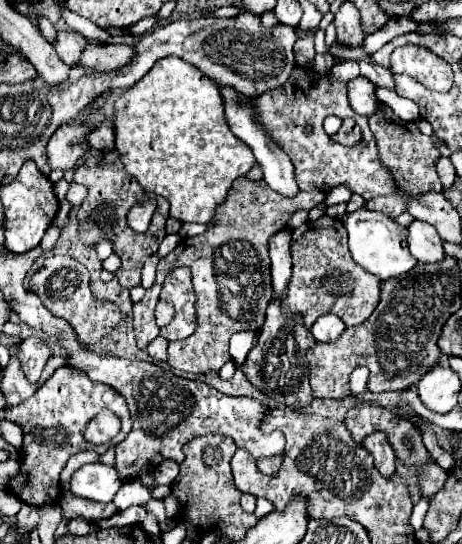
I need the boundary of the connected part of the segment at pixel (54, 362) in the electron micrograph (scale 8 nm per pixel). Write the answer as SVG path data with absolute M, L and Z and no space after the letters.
M52 355L52 357L48 359L41 373L40 379L37 382L38 386L42 386L48 377L50 377L50 375L52 375L57 368L62 367L62 365L68 365L68 359L66 359L66 357L58 357L58 355Z

